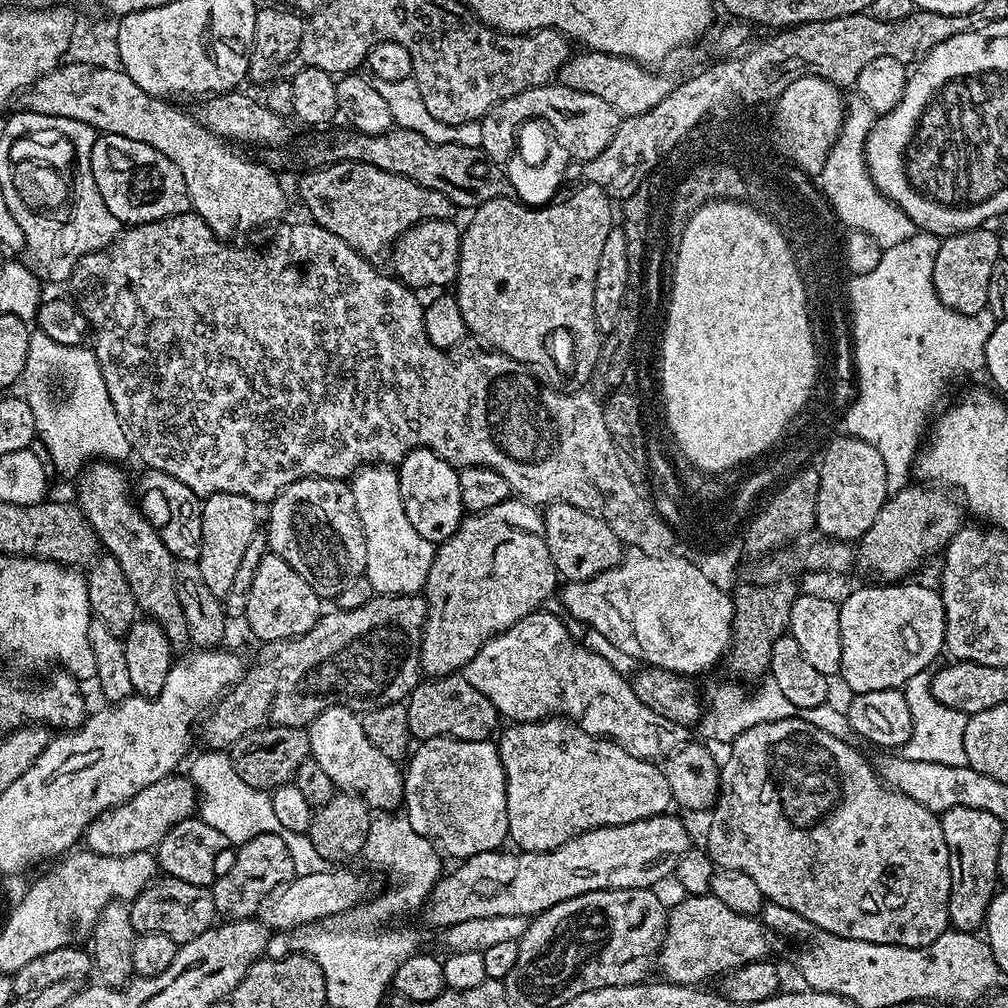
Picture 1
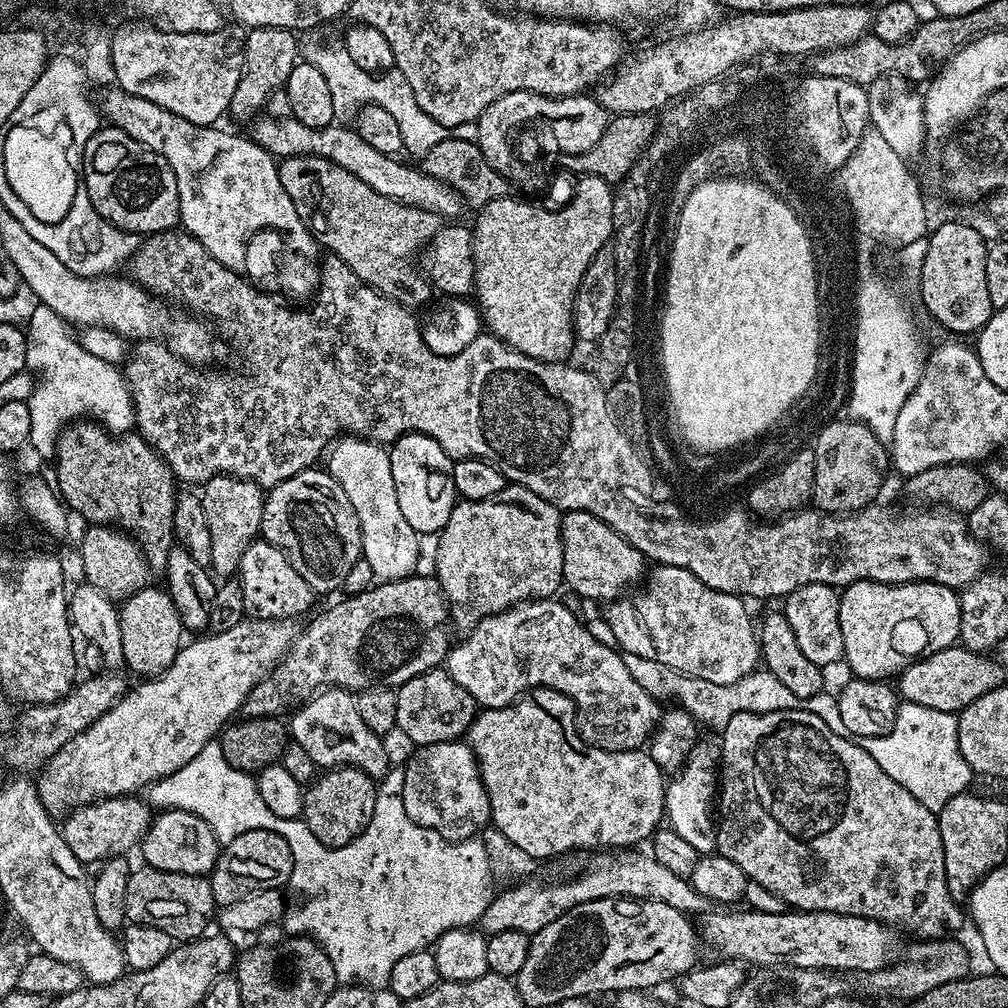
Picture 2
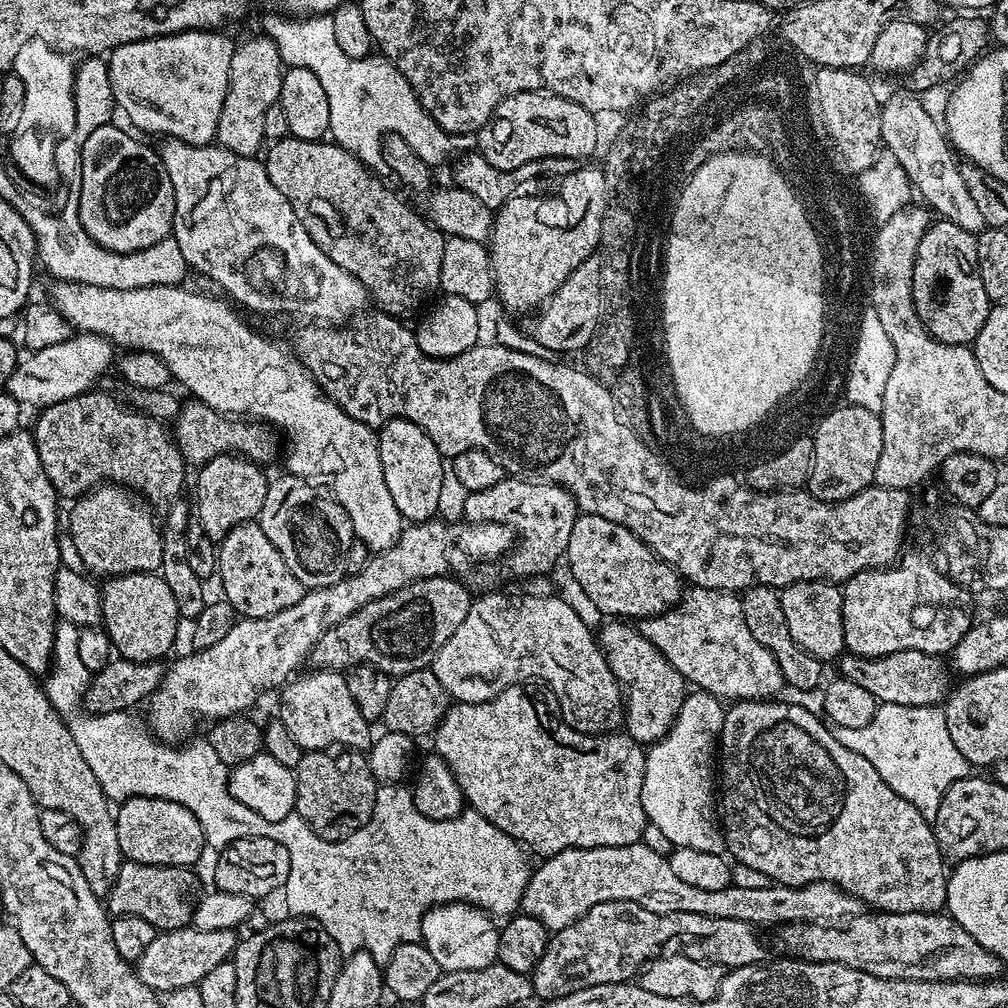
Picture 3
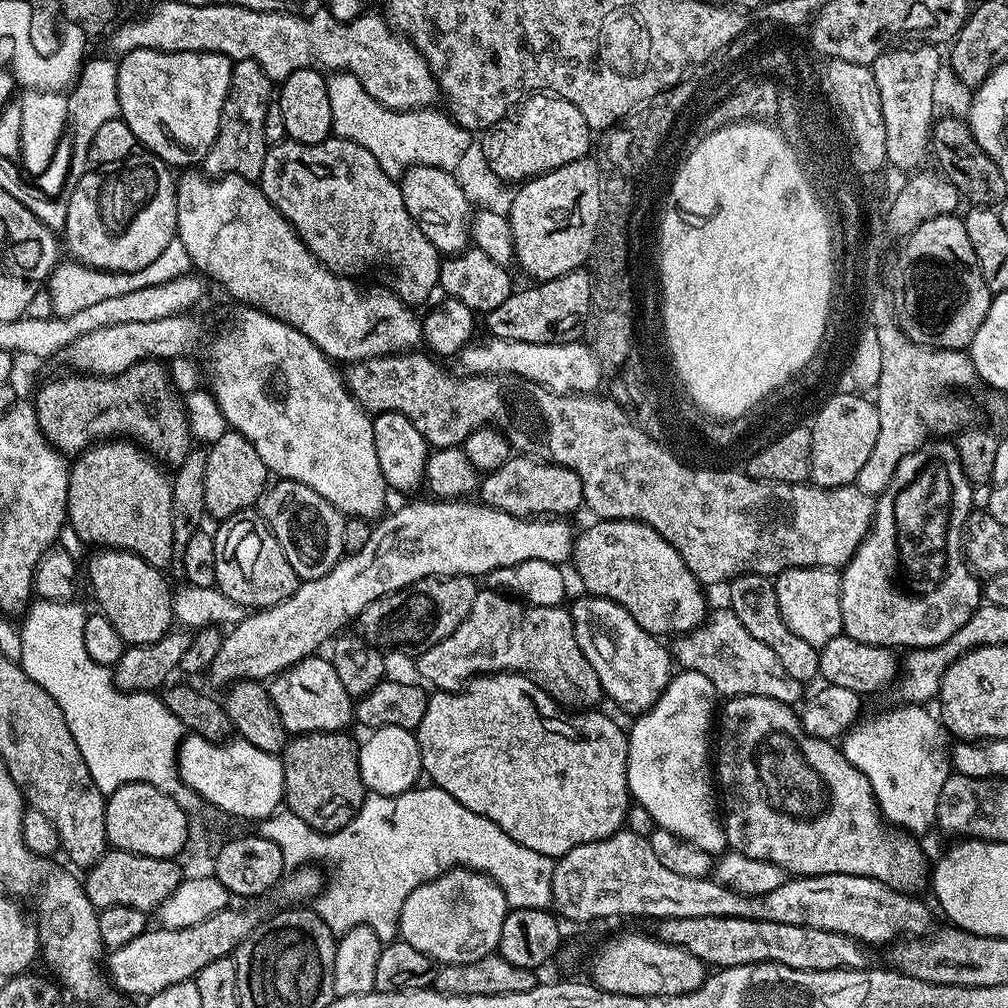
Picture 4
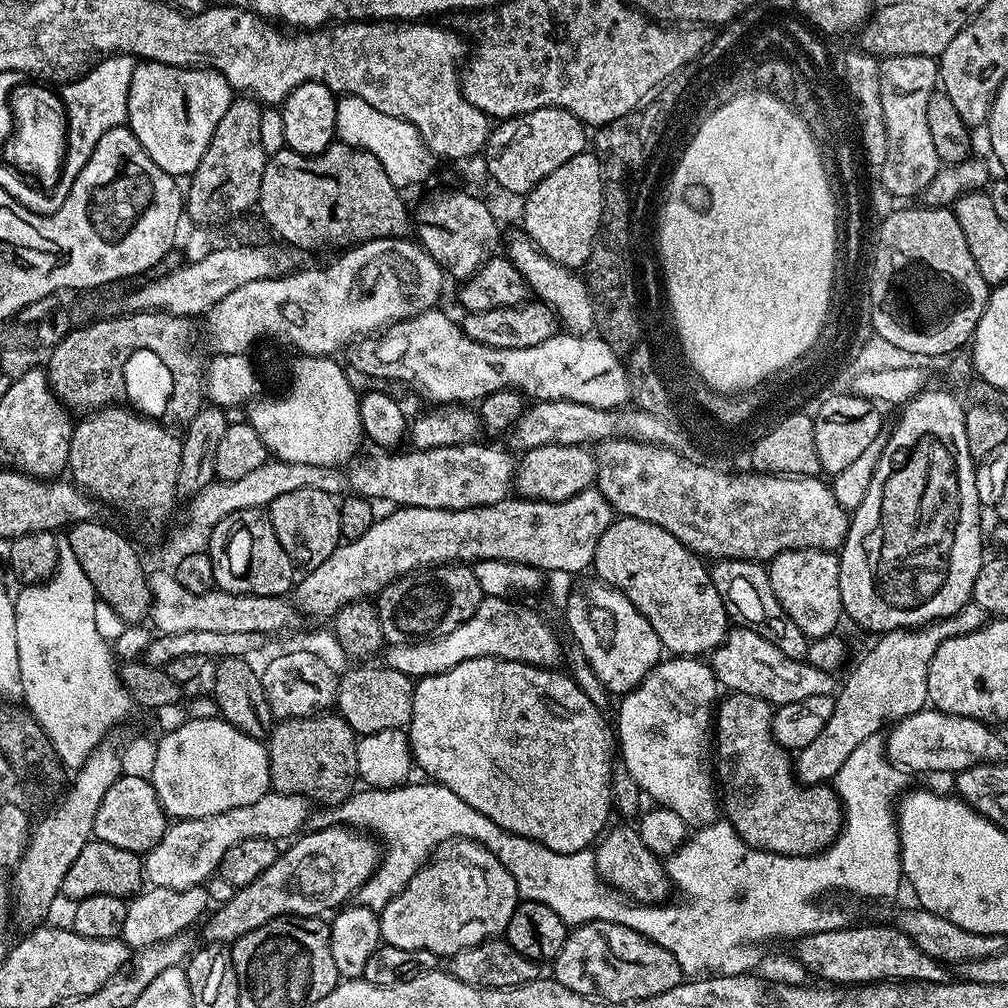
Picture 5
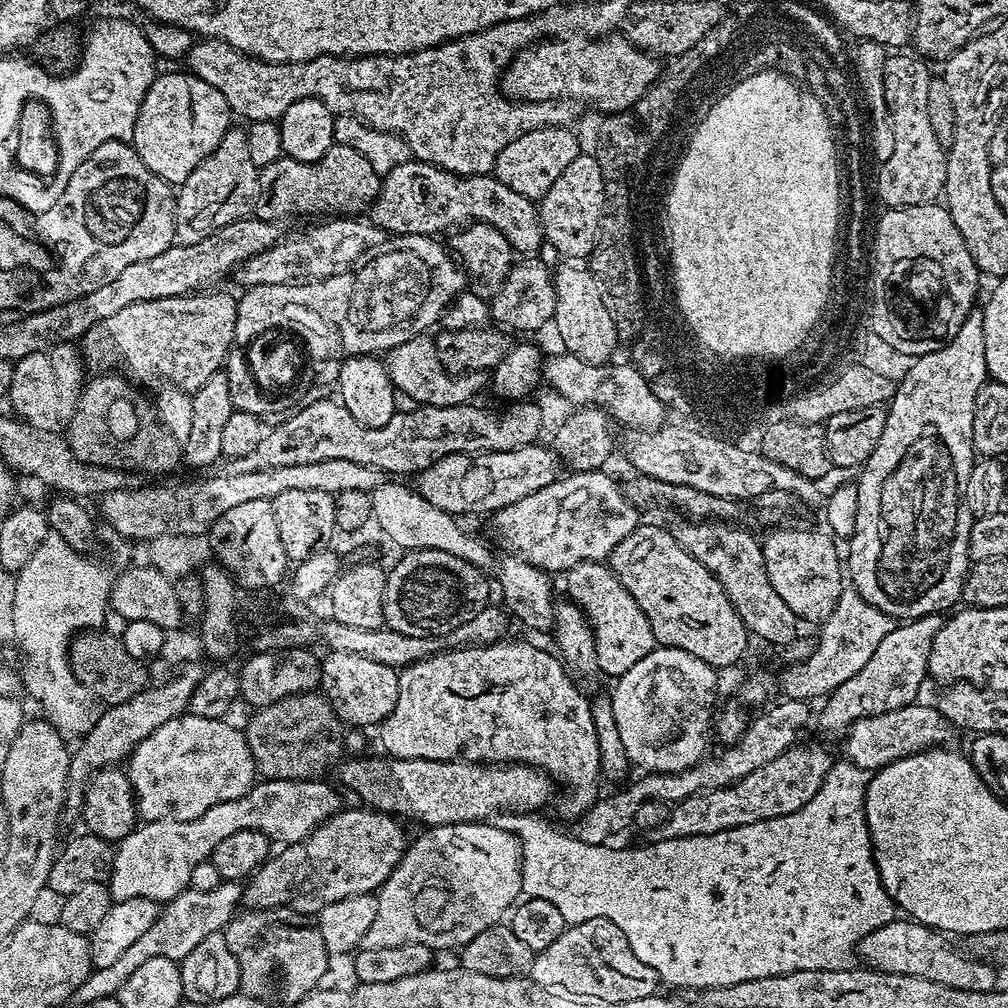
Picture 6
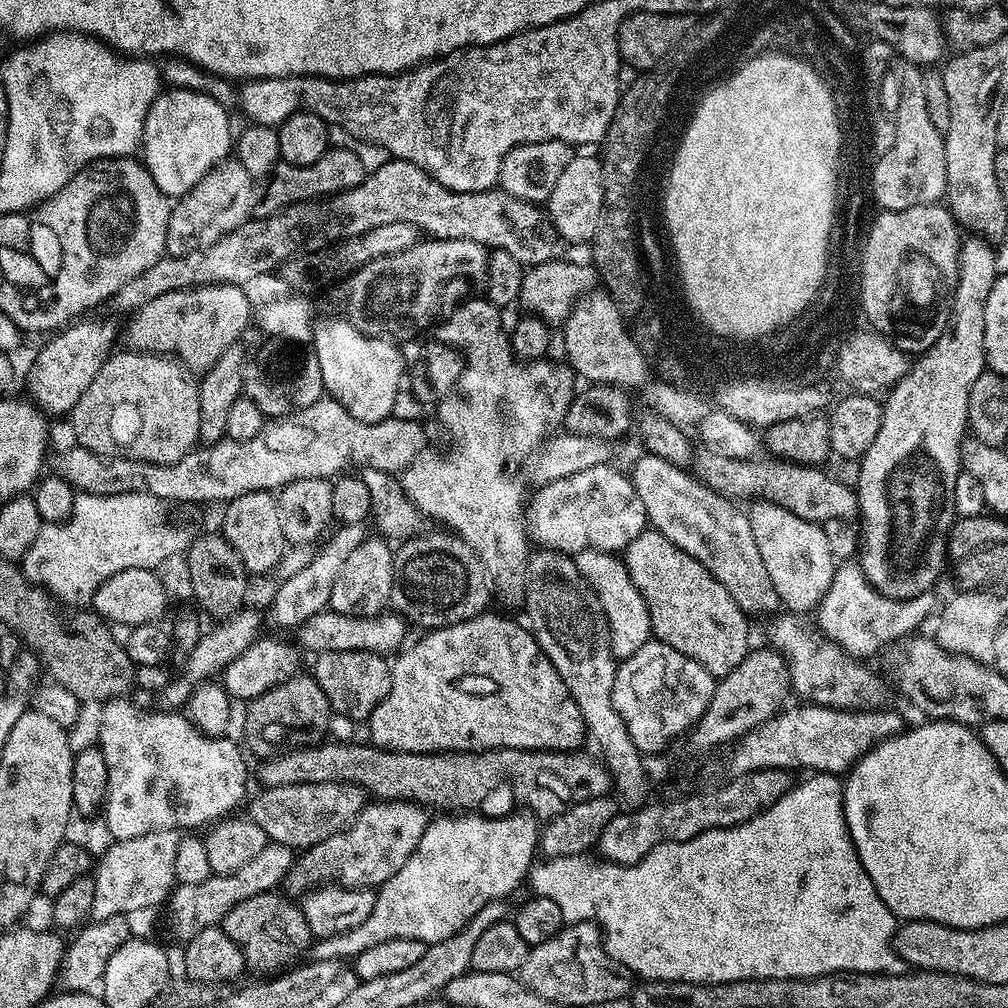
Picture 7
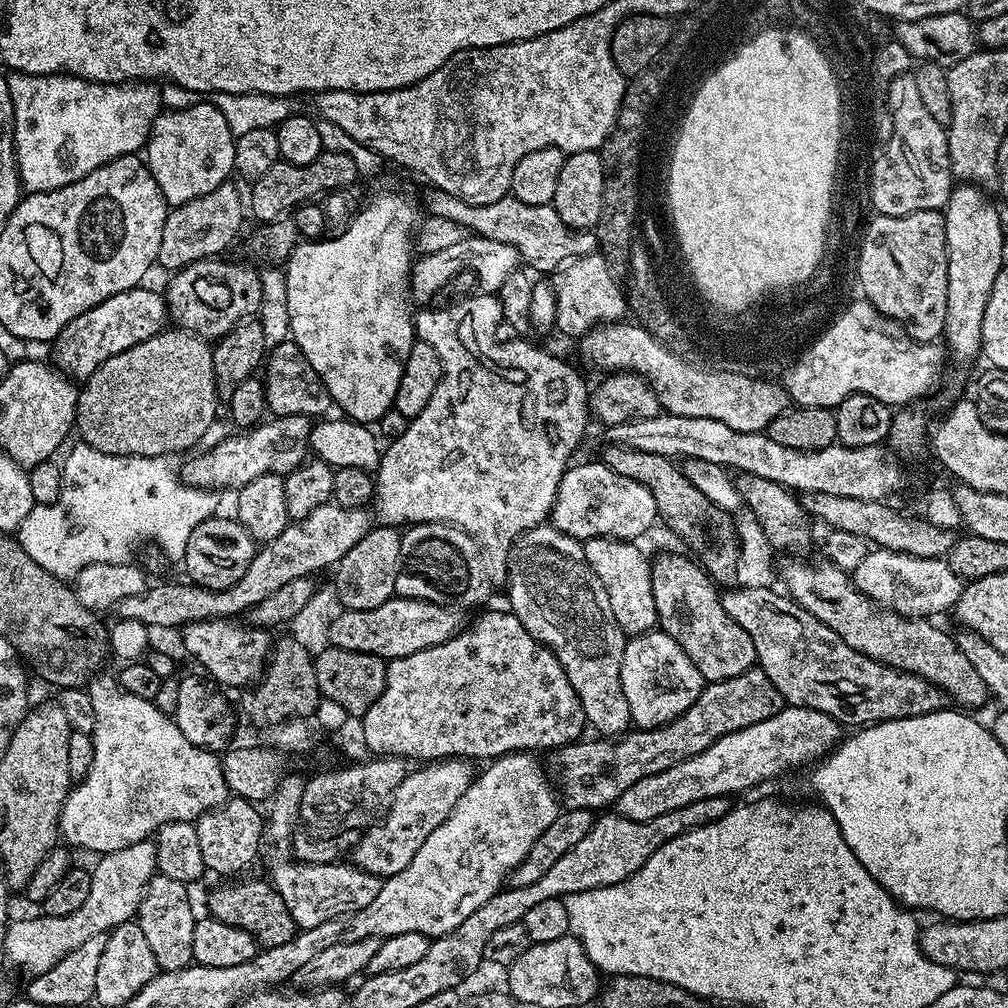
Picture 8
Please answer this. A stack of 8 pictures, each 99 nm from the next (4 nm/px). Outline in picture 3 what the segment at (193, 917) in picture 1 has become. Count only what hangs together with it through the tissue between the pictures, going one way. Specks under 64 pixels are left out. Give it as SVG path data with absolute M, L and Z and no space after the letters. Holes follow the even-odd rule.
M125 860L118 870L118 878L114 878L107 894L107 911L113 917L146 918L146 922L165 932L187 928L192 924L196 901L202 895L200 880L192 871L188 866L179 868L169 864L139 864L133 860Z

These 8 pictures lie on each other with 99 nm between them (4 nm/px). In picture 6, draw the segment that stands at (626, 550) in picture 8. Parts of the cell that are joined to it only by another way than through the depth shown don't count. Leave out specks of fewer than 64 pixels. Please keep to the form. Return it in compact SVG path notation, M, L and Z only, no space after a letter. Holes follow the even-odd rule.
M587 560L578 562L578 566L568 569L566 573L568 579L568 592L573 601L580 605L584 615L588 617L588 625L594 634L594 646L596 647L597 669L611 678L619 678L630 670L646 654L650 654L653 648L657 647L654 638L654 630L642 614L638 602L630 598L630 590L618 582L607 563L599 560Z

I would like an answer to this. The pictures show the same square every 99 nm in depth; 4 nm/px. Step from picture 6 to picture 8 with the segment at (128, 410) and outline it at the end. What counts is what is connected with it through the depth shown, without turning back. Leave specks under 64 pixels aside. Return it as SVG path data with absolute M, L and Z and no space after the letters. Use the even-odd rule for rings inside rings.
M162 330L156 336L146 338L146 342L138 342L134 346L130 346L130 350L122 350L122 354L114 354L106 362L102 362L102 366L98 366L98 370L94 370L94 374L89 380L83 381L82 387L79 389L76 397L76 422L75 431L80 431L79 439L83 443L94 446L94 450L102 450L111 456L166 456L171 457L172 452L184 452L187 448L192 448L197 443L203 441L206 430L210 430L210 426L217 423L216 407L221 407L222 397L216 391L216 379L214 378L214 358L212 357L212 344L205 340L203 336L198 336L194 332L187 330Z

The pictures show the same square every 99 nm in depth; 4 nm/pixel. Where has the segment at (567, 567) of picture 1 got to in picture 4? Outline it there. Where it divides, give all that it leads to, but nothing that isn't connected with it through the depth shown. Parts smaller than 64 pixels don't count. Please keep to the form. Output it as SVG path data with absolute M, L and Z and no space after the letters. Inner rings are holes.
M597 519L584 533L577 535L570 557L576 563L576 572L584 583L583 591L593 596L601 596L618 606L622 606L632 615L634 622L642 626L651 636L657 638L675 638L685 632L699 628L709 615L710 607L704 601L705 589L698 578L682 562L678 550L650 526L637 520L602 520Z

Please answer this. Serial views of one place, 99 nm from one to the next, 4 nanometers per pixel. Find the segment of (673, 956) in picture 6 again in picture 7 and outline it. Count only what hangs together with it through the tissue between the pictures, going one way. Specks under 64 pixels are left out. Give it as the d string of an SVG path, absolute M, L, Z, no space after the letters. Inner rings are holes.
M817 772L809 775L807 778L809 780L806 781L805 784L797 783L795 786L789 788L785 796L778 798L778 802L774 802L774 806L770 806L764 812L760 812L759 815L747 820L745 824L739 824L733 828L715 828L714 830L703 832L694 838L683 840L677 844L654 846L654 850L650 850L650 854L646 854L646 858L640 860L637 864L614 864L603 858L591 860L593 857L588 854L583 856L553 856L551 858L541 859L530 872L530 884L532 880L533 888L531 891L535 893L535 895L545 896L554 902L558 902L558 910L562 910L562 918L569 925L582 923L584 921L592 921L596 925L599 925L606 933L606 949L608 954L611 955L613 959L623 963L631 973L635 974L637 977L643 978L645 981L669 979L677 980L678 982L694 982L695 984L721 984L722 982L738 982L739 980L805 980L806 978L814 978L815 976L834 976L845 970L854 972L883 972L885 974L895 973L897 971L896 964L898 965L898 957L894 951L894 937L896 935L898 921L895 914L884 905L882 898L876 896L874 882L870 882L868 876L862 871L854 842L844 827L844 780L840 778L837 779L831 772Z

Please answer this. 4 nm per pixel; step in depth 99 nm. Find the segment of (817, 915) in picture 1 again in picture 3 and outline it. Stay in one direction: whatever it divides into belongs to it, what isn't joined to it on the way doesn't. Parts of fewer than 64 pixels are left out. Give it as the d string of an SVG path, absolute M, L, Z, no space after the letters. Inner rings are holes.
M769 698L767 700L737 700L724 713L724 721L722 722L722 730L718 741L718 772L724 775L724 784L722 780L722 831L724 833L724 842L727 851L732 852L731 859L737 864L745 864L751 869L758 870L769 876L772 882L785 884L786 886L802 886L803 884L813 884L819 880L828 880L831 884L837 886L844 892L849 892L852 896L857 896L869 909L879 910L881 912L934 912L939 913L948 902L948 876L946 875L946 861L944 855L940 853L940 847L936 841L935 827L917 810L910 802L906 802L906 798L902 798L898 794L894 794L894 790L890 790L890 786L886 786L886 782L882 778L882 774L878 774L878 770L874 770L874 766L862 754L854 754L854 750L850 750L846 746L842 746L842 742L838 742L835 731L819 715L811 713L810 710L803 709L802 706L788 705L781 703L779 699Z

